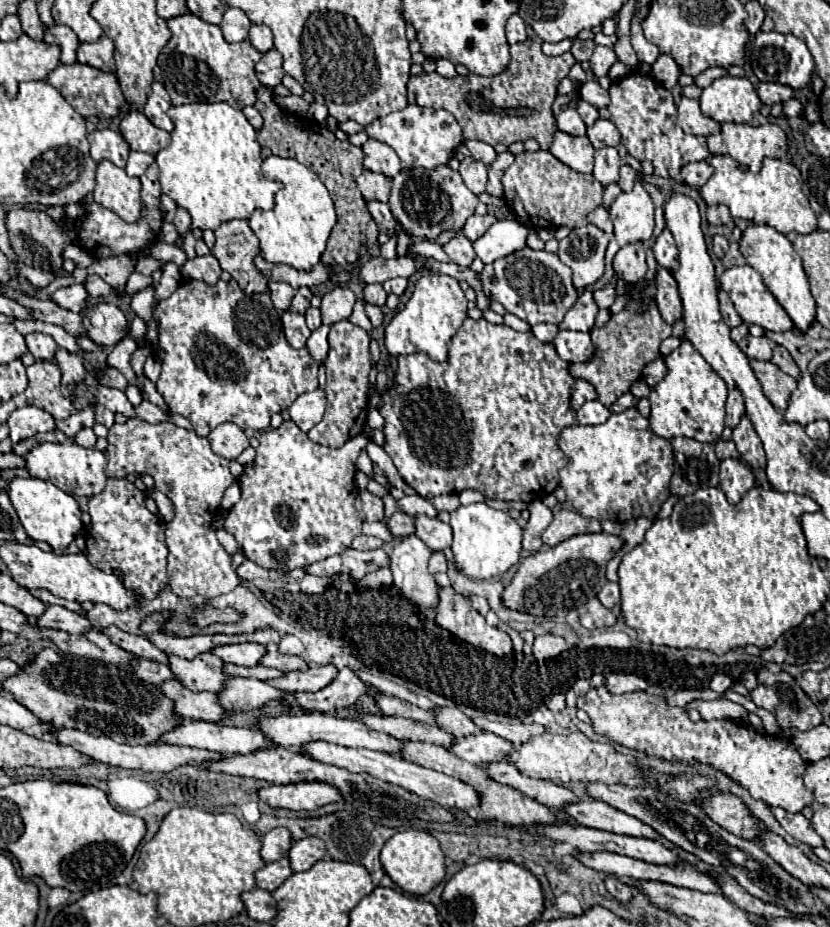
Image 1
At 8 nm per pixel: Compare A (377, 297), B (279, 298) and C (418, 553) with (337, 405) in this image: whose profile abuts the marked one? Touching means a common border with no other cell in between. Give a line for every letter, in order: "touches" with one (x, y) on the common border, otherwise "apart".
A: apart
B: apart
C: apart

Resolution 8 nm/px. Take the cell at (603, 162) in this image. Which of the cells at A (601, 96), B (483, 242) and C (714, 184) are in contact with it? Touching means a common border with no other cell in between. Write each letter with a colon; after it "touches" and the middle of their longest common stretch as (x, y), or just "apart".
A: apart
B: apart
C: apart

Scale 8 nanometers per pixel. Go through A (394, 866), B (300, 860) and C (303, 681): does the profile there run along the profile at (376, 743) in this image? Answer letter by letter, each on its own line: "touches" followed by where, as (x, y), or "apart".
A: apart
B: apart
C: apart

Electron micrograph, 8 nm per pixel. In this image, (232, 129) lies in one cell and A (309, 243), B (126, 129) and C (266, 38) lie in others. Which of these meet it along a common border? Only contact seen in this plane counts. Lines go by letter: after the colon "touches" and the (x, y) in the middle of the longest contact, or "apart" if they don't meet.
A: touches (274, 193)
B: touches (165, 146)
C: apart

